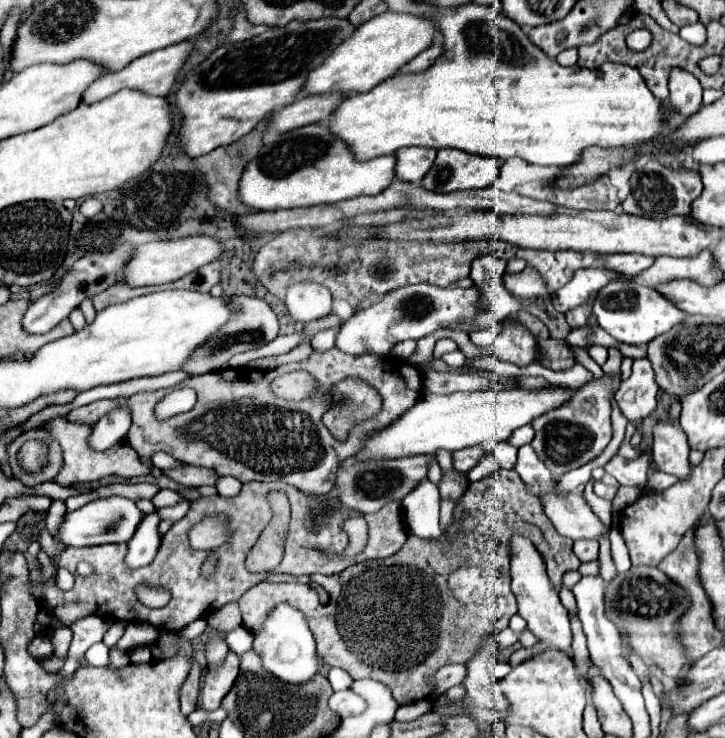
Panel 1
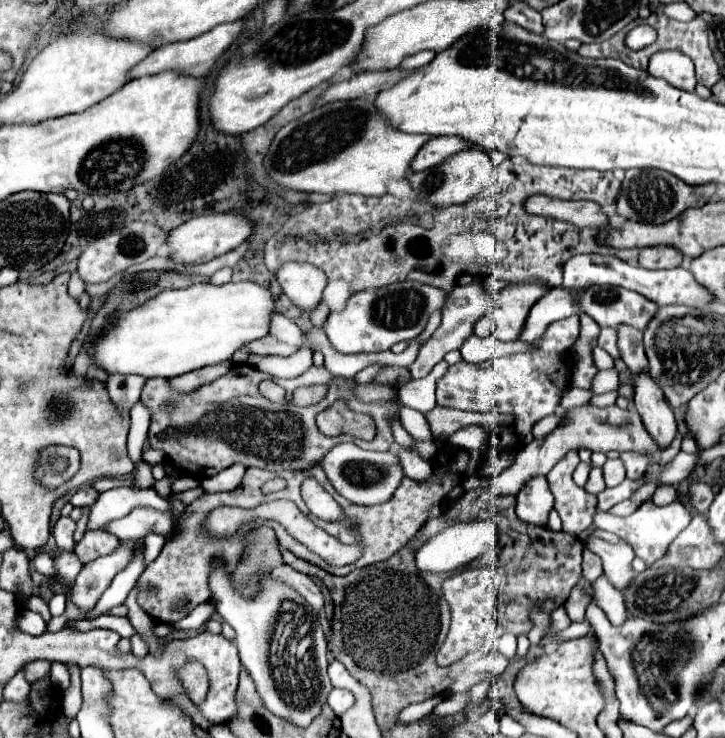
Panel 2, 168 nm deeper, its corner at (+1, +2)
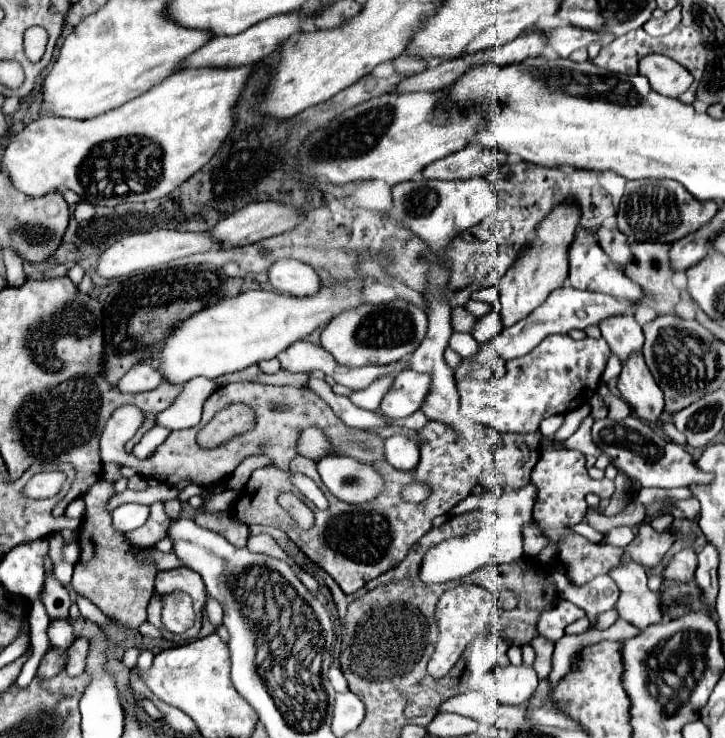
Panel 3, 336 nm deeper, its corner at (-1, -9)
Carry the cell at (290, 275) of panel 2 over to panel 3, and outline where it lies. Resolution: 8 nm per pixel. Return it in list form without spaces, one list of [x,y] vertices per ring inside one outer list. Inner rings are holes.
[[[280,259],[270,267],[268,277],[276,291],[294,297],[316,295],[318,287],[322,287],[318,273],[310,265],[296,259]]]

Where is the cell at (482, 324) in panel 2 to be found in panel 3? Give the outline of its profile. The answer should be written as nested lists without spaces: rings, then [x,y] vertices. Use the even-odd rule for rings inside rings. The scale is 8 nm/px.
[[[464,307],[452,309],[452,327],[454,327],[454,331],[472,333],[476,321],[478,321],[478,319],[476,319],[472,313],[468,313]]]

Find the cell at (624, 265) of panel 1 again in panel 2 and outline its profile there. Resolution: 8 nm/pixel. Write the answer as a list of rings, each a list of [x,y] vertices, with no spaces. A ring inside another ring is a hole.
[[[648,246],[642,248],[638,256],[638,264],[646,270],[660,270],[660,268],[676,268],[682,266],[684,254],[672,246]]]

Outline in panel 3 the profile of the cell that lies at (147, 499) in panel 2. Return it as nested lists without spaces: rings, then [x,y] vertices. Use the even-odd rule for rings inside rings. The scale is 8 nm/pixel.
[[[124,503],[120,507],[116,507],[112,511],[112,525],[116,531],[132,531],[138,529],[146,523],[150,515],[150,507],[148,505],[140,505],[140,503]]]

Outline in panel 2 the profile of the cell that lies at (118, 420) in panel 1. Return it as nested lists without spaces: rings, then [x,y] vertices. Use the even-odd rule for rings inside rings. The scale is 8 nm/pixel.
[[[114,374],[106,380],[110,398],[116,404],[116,408],[128,408],[128,410],[140,400],[140,392],[144,384],[146,384],[146,378],[136,374],[130,374],[130,376]]]

